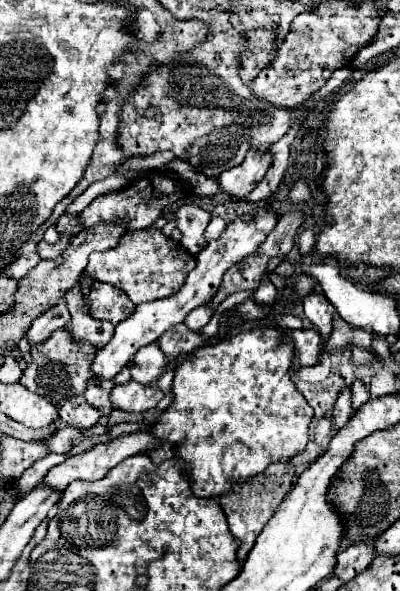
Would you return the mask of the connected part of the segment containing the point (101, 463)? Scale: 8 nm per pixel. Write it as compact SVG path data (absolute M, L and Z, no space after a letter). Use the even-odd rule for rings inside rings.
M134 432L134 434L126 434L126 436L120 436L116 440L112 440L110 444L98 444L82 454L76 454L72 458L68 458L66 462L54 466L48 470L48 474L42 478L42 484L48 486L50 490L56 490L56 492L64 492L66 486L74 480L100 480L106 476L106 472L110 468L114 468L118 462L122 462L124 458L128 456L134 456L134 454L140 454L140 452L150 452L158 446L160 442L156 442L156 438L148 432Z

